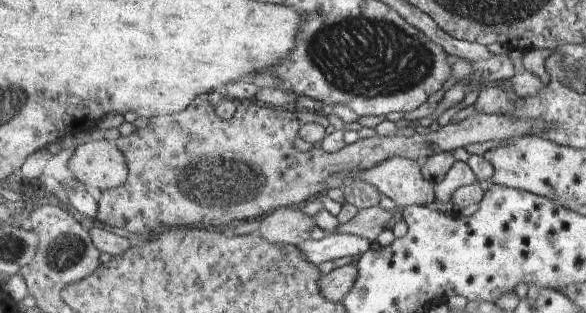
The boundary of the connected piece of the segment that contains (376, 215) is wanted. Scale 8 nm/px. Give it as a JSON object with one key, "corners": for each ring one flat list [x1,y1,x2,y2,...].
{"corners":[[373,206,367,209,360,209,357,216,350,222,339,223,338,234,353,234,354,236,363,236,371,241,377,241,377,236,389,226,391,218,397,214,396,207,393,210,387,210,383,206]]}

